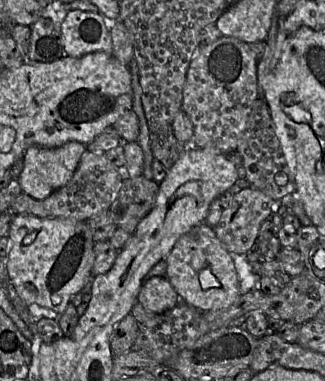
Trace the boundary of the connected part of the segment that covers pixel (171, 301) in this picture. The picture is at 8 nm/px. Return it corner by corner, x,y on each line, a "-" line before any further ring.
154,276
143,282
137,302
146,310
162,314
179,303
179,295
164,276

